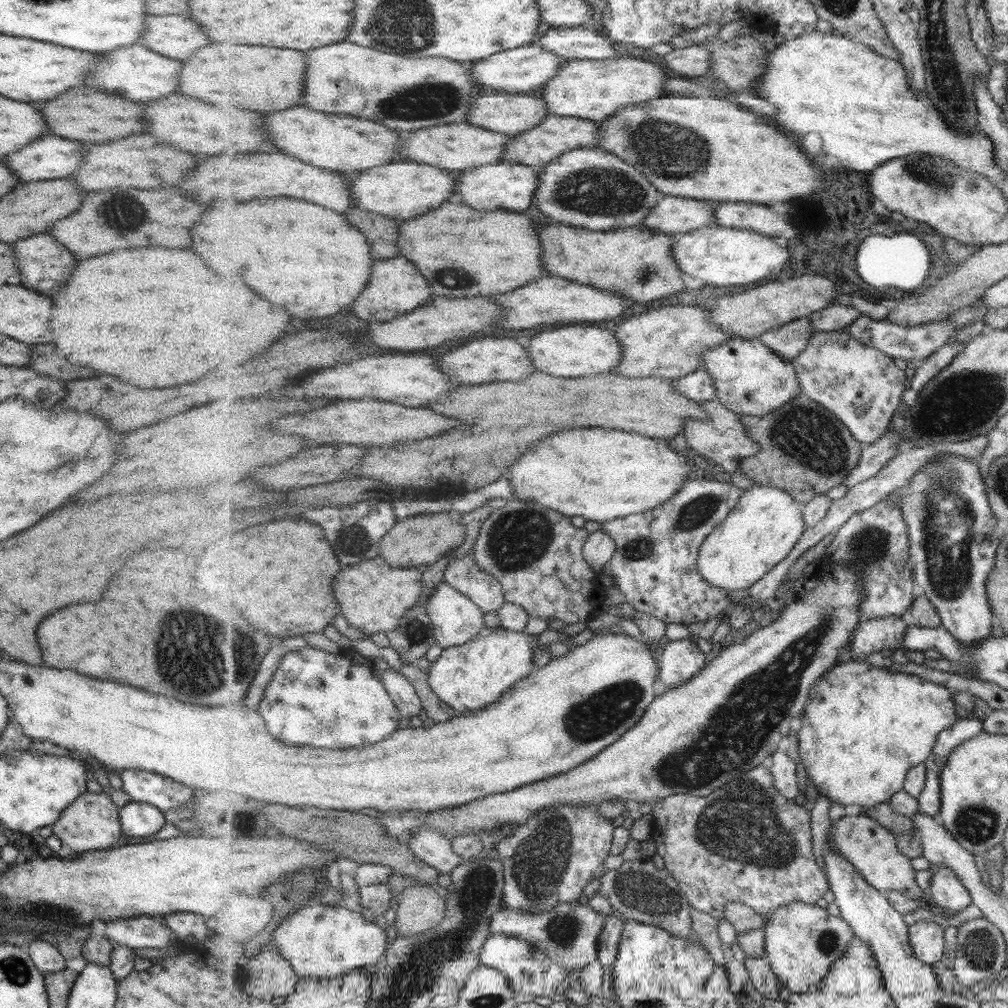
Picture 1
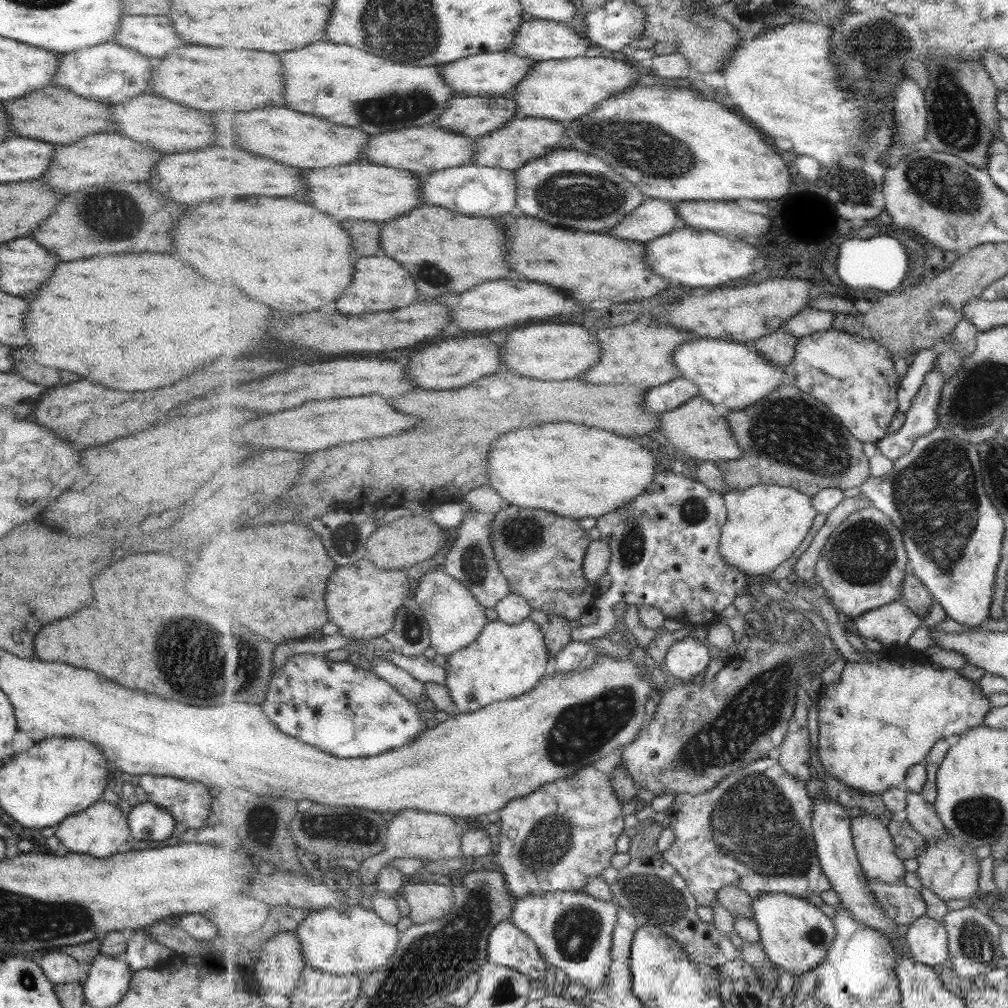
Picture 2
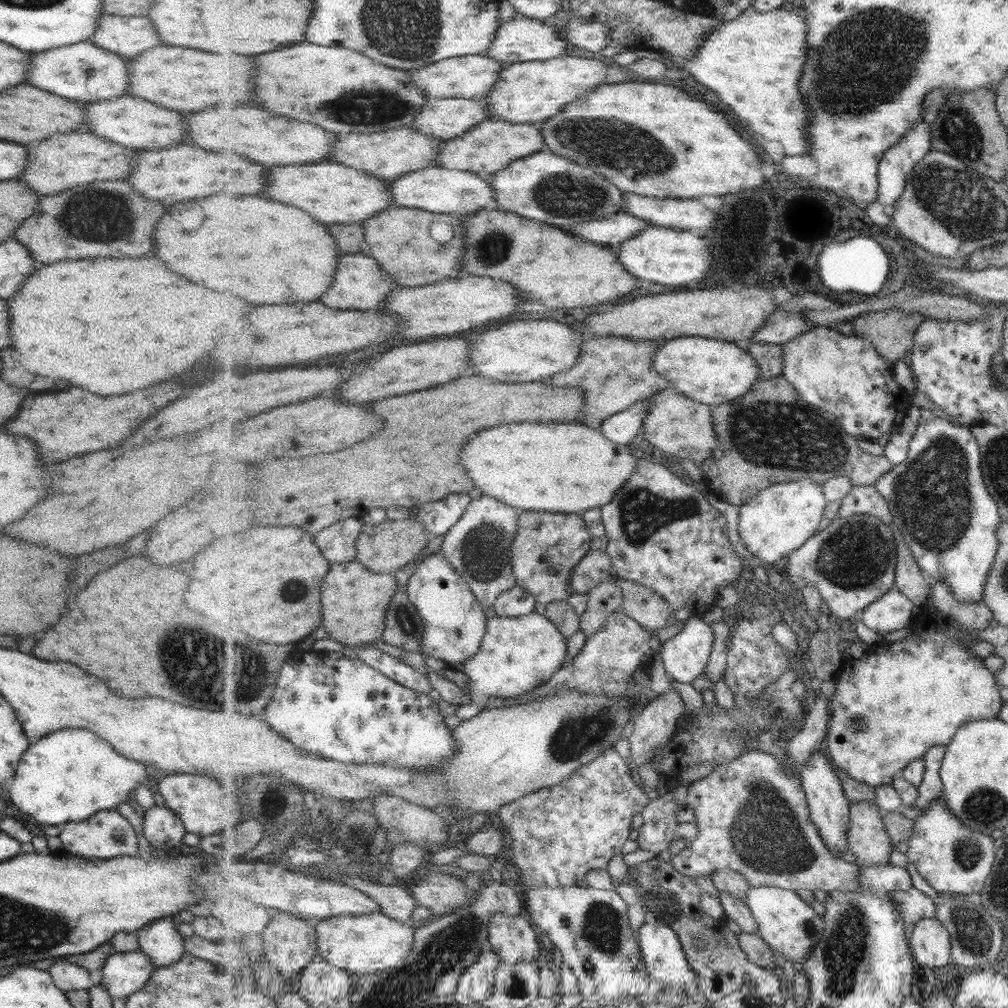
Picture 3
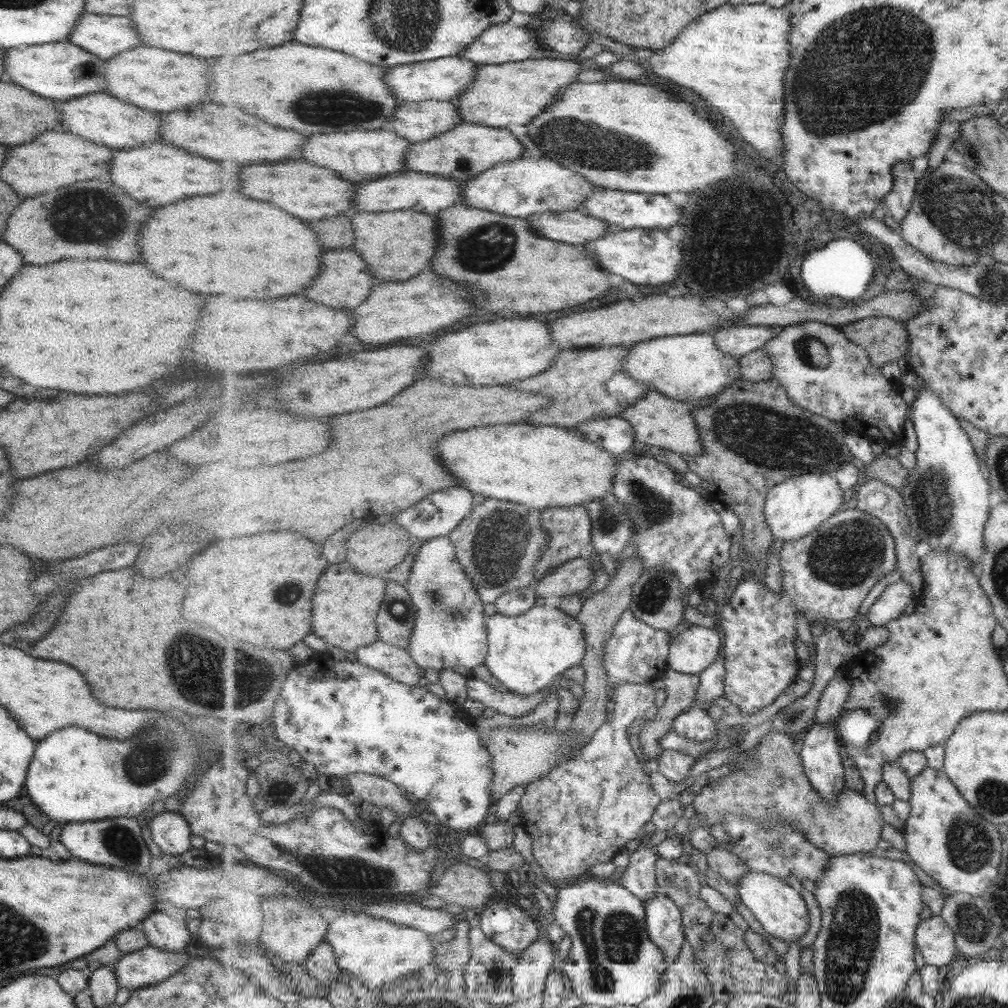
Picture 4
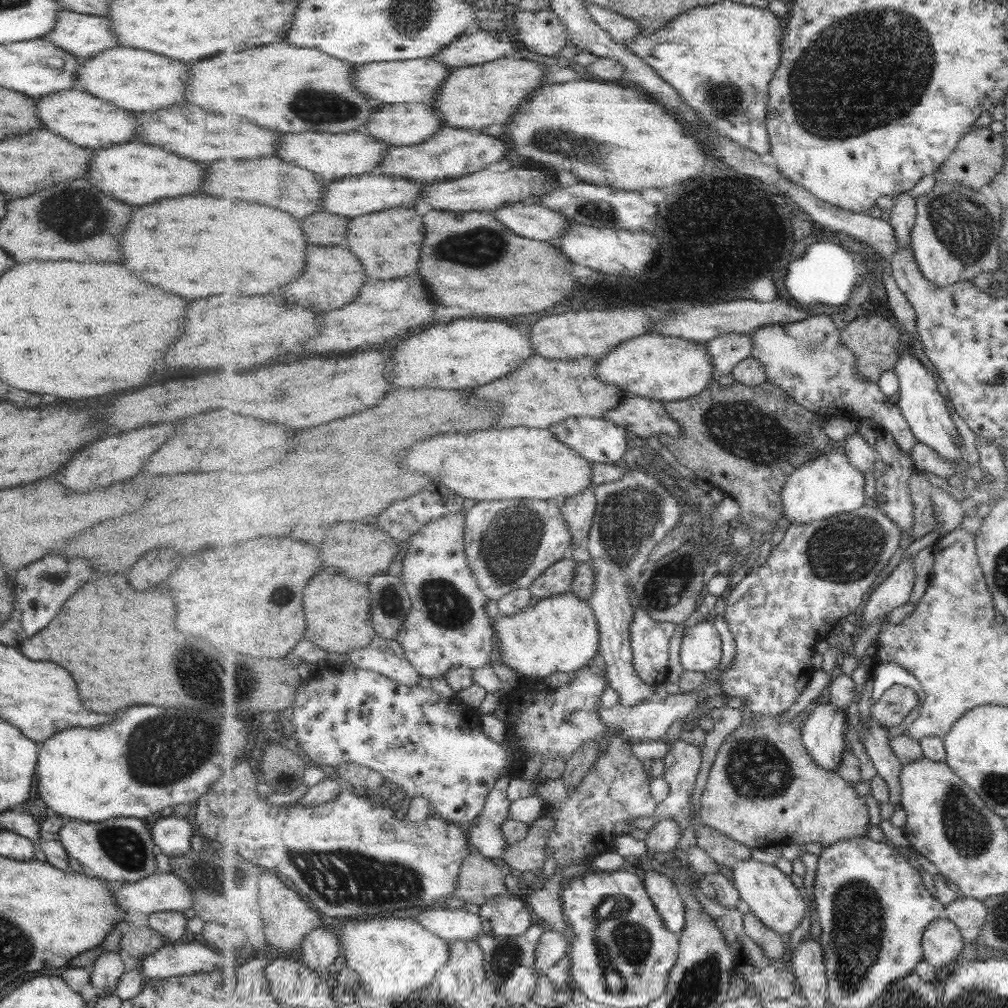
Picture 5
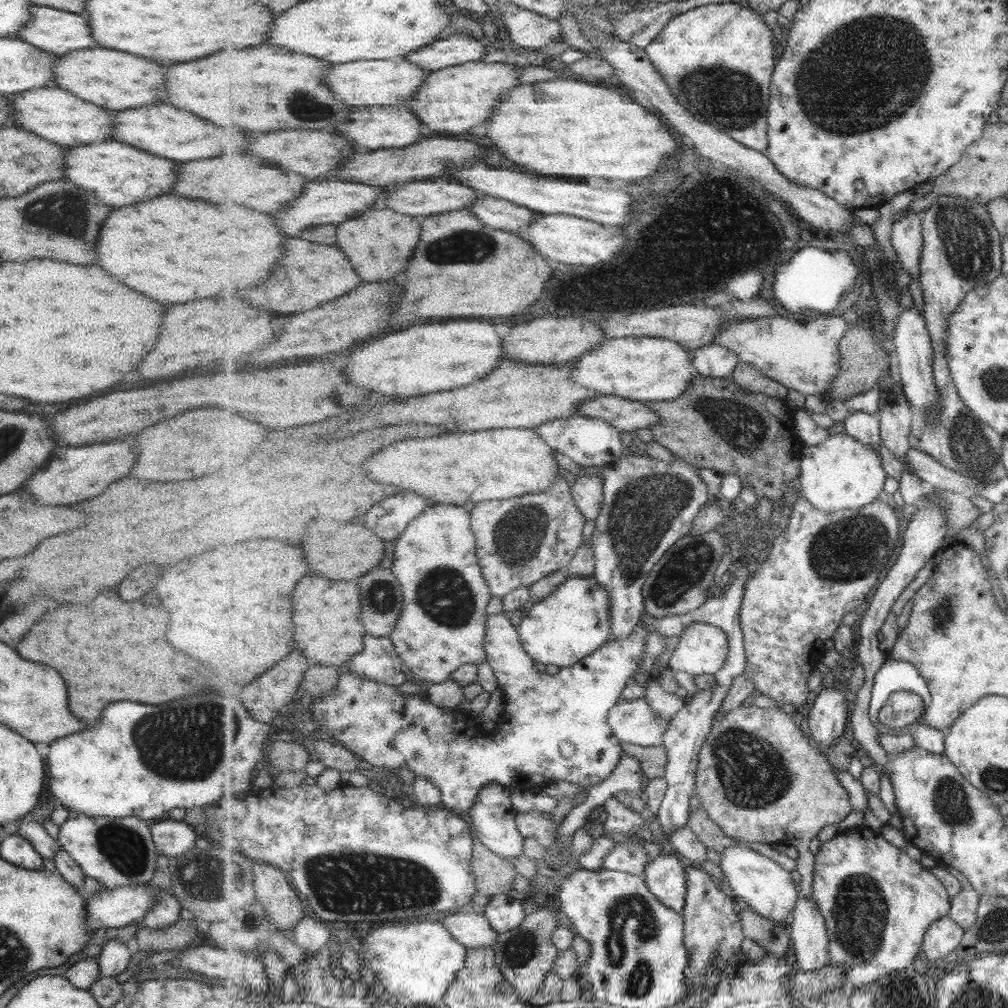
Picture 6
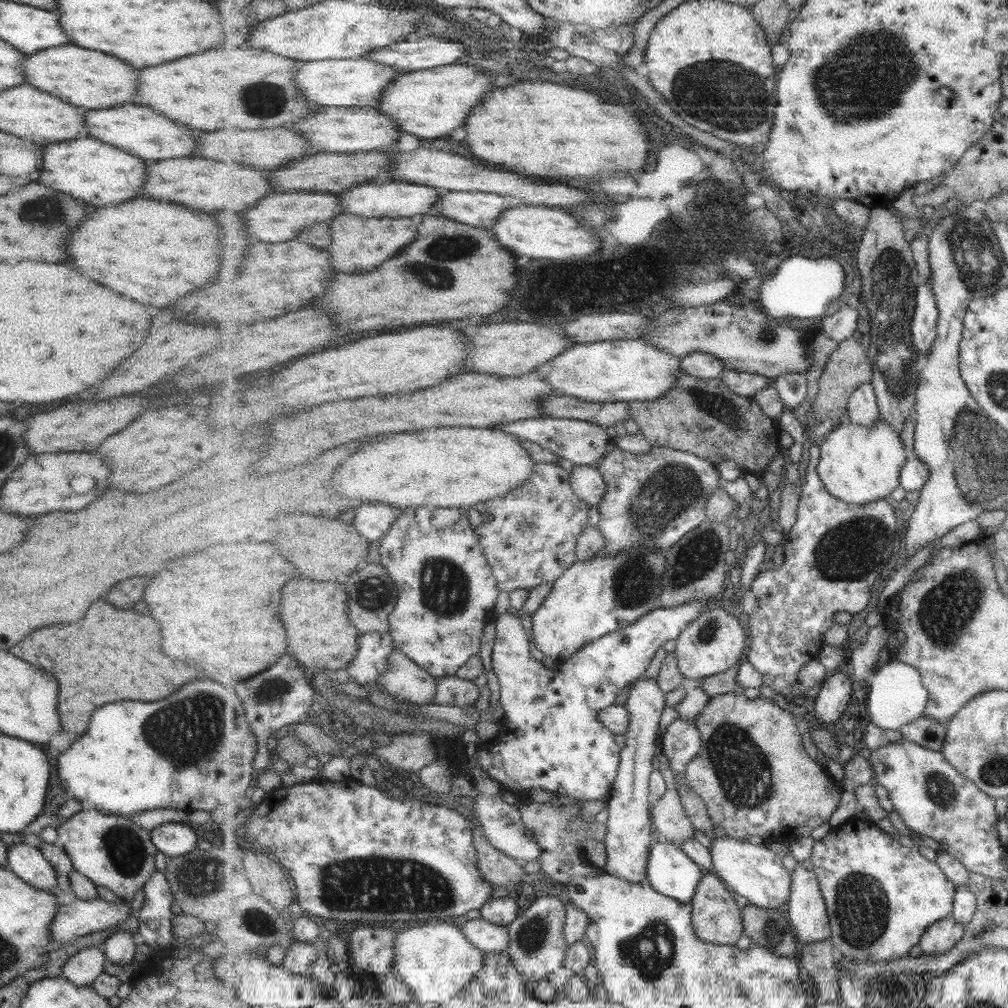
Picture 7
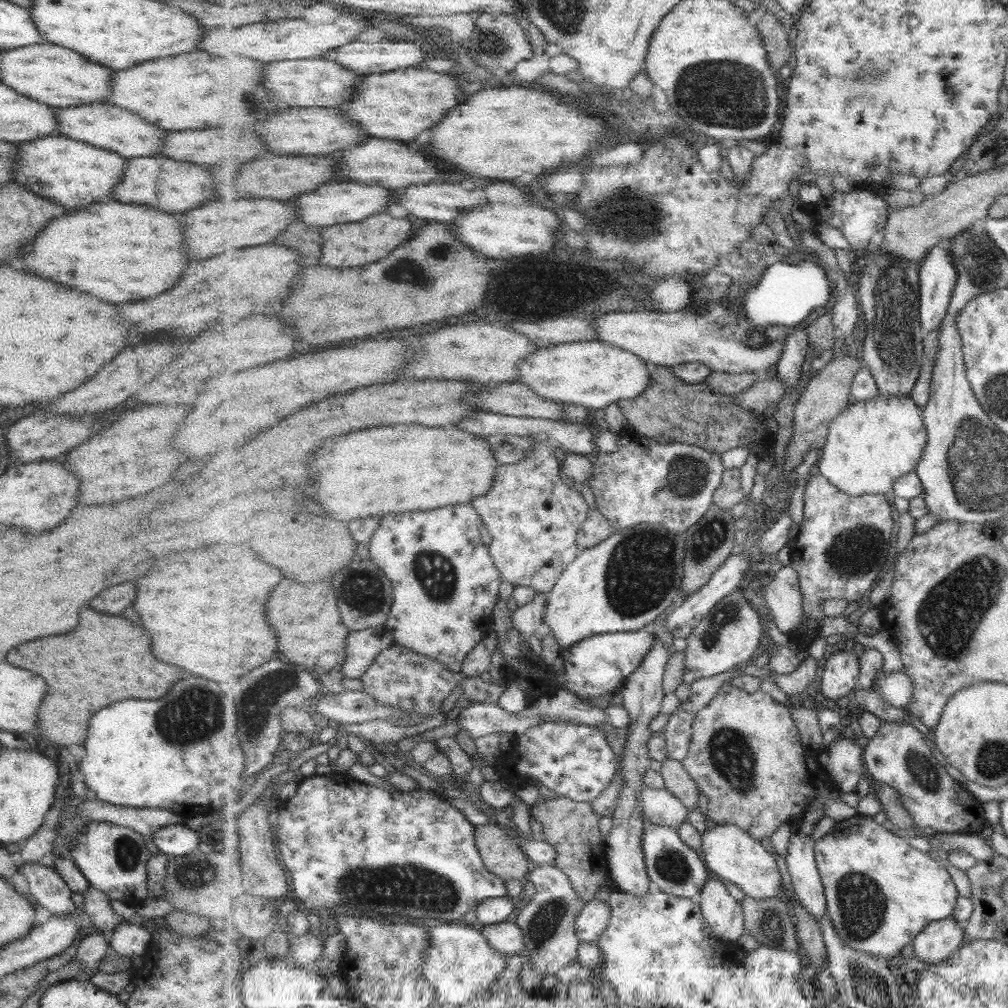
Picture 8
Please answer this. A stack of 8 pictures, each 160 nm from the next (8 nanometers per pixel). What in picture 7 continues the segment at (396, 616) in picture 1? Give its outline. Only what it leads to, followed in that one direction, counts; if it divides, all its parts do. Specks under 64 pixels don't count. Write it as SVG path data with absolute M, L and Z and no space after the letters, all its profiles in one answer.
M295 578L283 588L283 622L287 624L287 636L291 654L307 672L328 671L343 675L347 666L359 652L361 633L349 614L349 594L339 582L315 582L307 578Z

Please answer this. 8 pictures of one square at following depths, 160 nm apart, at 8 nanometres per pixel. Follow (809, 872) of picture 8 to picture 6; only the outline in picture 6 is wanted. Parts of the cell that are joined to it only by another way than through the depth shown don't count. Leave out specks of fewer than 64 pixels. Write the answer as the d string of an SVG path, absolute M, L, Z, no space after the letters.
M812 894L799 897L788 927L800 971L815 971L830 964L829 930Z

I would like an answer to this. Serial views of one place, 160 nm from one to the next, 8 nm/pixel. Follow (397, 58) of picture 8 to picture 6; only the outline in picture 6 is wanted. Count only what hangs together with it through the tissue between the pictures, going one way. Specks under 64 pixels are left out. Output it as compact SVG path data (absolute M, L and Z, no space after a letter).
M460 33L459 36L453 36L449 40L437 40L437 42L420 48L404 58L418 64L430 73L442 68L481 61L481 58L485 57L485 50L487 50L485 44Z

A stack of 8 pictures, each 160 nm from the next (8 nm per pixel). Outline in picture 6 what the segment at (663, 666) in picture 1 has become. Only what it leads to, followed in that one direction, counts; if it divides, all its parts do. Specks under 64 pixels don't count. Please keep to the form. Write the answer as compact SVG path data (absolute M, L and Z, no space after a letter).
M697 621L684 630L667 666L693 676L715 674L724 667L729 654L730 640L726 632Z

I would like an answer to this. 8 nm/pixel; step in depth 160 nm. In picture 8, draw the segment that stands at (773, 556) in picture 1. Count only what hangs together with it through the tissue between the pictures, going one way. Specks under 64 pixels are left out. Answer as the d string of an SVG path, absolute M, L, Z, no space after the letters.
M880 392L875 398L856 402L854 400L837 416L830 426L826 445L819 453L817 471L831 484L851 496L893 494L893 486L901 477L916 472L925 447L927 427L923 422L923 407L917 406L910 396L896 396Z

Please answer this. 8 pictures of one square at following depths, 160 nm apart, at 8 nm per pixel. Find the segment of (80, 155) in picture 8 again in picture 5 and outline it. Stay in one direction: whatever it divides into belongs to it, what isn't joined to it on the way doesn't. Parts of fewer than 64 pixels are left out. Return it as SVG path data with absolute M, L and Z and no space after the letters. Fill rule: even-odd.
M137 142L129 144L117 144L103 150L97 150L91 158L91 174L93 182L97 180L97 188L107 192L119 202L127 202L133 206L153 204L161 198L177 198L191 194L191 190L199 190L203 184L203 168L187 158L175 158L175 154L169 154L157 146L143 146ZM101 174L101 182L99 182ZM115 182L115 194L113 192Z

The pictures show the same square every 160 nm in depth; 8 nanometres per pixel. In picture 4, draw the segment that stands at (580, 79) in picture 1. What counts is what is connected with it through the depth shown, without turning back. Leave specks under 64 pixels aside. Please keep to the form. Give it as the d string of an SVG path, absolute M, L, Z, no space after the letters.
M532 58L505 64L487 64L478 68L478 76L463 96L457 98L461 118L469 124L507 128L511 124L528 126L537 119L562 92L564 86L578 82L581 64L559 58Z

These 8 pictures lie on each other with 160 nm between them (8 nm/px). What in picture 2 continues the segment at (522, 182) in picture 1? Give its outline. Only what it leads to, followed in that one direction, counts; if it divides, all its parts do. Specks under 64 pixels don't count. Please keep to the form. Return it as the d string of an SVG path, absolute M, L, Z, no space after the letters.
M471 164L435 171L422 180L422 191L425 202L469 216L499 218L518 207L516 172L506 168Z

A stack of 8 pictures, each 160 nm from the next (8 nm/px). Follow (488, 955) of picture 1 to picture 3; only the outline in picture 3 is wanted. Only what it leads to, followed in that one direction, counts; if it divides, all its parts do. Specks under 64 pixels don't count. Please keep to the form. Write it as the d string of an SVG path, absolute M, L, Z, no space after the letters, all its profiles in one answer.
M504 912L494 914L490 920L489 947L507 965L538 962L539 934L531 922L520 915Z

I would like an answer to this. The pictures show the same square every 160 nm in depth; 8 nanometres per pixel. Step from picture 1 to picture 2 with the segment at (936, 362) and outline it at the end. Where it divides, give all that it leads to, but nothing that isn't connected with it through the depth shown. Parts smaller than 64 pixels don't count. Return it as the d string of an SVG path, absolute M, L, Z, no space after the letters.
M934 367L913 399L902 427L898 431L886 433L885 438L877 443L881 454L892 462L899 460L909 454L917 439L939 426L938 406L944 383L944 372Z

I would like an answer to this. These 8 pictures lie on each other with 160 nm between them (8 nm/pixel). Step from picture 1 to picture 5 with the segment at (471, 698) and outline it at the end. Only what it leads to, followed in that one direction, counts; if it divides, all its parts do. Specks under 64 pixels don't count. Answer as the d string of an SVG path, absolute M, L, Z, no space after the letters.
M573 592L536 600L526 610L514 615L498 615L494 618L493 625L500 654L504 658L501 663L504 662L506 666L511 667L518 676L531 680L543 680L545 676L555 672L580 670L588 666L600 652L600 632L592 604L579 599Z

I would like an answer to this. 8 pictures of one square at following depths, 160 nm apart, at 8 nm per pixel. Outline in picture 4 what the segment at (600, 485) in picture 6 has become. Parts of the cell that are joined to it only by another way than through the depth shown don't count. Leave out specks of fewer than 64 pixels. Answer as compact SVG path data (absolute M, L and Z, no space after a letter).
M577 505L577 507L553 507L543 509L542 513L543 527L551 535L551 542L546 546L541 558L537 561L534 572L536 576L535 581L549 574L554 568L586 555L590 551L592 543L593 521L591 521L590 512L584 505Z

